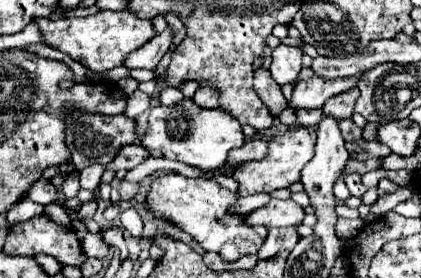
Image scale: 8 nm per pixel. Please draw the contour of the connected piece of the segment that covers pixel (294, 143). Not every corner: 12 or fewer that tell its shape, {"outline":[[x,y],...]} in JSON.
{"outline":[[291,128],[231,172],[239,196],[299,182],[315,128]]}

